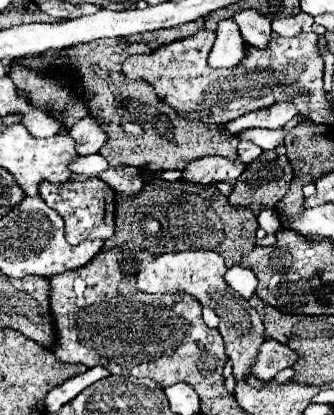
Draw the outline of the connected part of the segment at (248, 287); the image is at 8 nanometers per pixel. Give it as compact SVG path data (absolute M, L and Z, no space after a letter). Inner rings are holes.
M232 266L232 268L228 268L228 270L226 270L226 282L228 282L228 286L230 286L232 290L236 290L236 292L238 292L240 296L244 296L246 300L254 294L256 284L258 284L254 272L250 272L250 270L242 268L242 266Z

